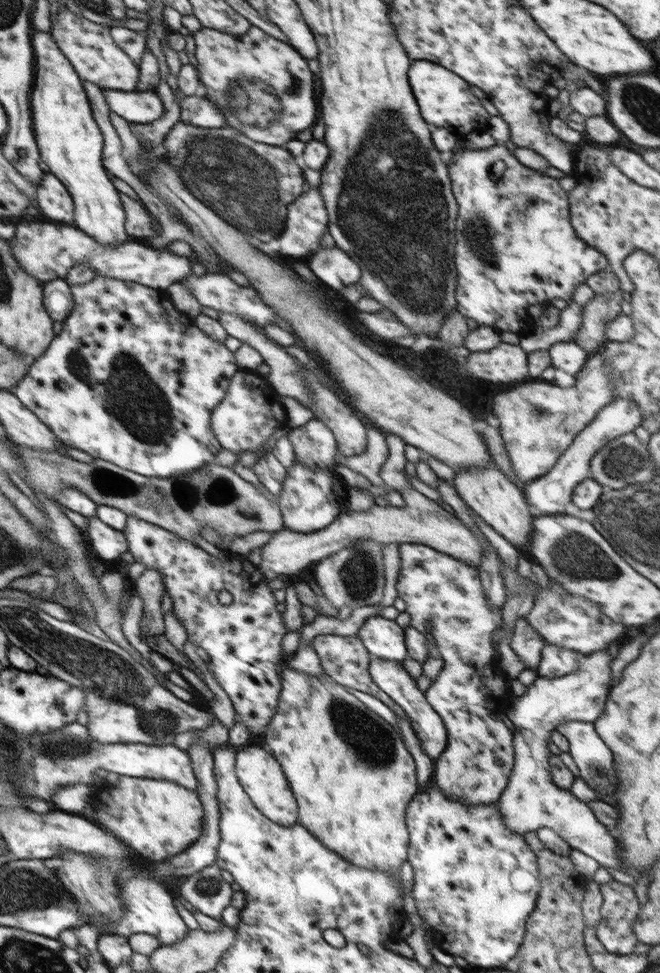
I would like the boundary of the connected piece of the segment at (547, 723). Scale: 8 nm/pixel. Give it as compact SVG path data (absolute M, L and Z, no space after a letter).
M607 651L582 655L578 672L556 679L538 677L524 695L511 703L507 714L516 729L513 733L515 761L497 807L506 828L515 834L524 836L527 832L546 826L566 840L572 849L594 858L601 866L616 868L634 876L636 872L627 872L619 858L617 839L612 831L594 816L588 804L552 783L547 747L550 733L560 724L572 720L594 724L603 715L612 685L610 664L614 660Z

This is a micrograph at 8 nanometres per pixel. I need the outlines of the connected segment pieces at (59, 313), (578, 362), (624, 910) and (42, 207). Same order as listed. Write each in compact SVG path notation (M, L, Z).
M56 278L44 282L43 304L46 313L53 321L64 321L75 308L71 286L65 279Z
M574 340L557 342L548 350L551 356L551 364L568 374L579 376L591 362L591 356L586 354L581 344Z
M615 879L600 886L603 903L600 923L595 931L604 948L612 954L634 953L638 937L634 934L634 923L641 909L634 887Z
M44 174L36 186L40 214L46 215L58 224L73 224L75 208L73 199L64 184L56 176Z

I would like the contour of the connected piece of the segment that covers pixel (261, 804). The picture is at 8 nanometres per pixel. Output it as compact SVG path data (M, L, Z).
M250 742L241 749L238 749L235 760L235 771L242 789L251 798L254 806L266 818L269 818L276 824L288 827L298 823L297 800L290 789L290 784L280 764L278 764L274 755L263 746L262 742Z

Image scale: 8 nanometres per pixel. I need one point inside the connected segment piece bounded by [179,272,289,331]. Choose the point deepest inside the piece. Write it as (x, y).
(217, 291)

